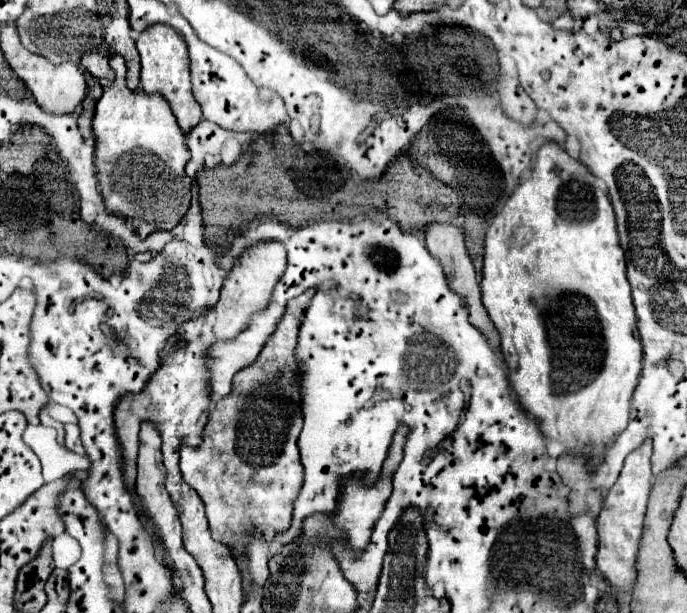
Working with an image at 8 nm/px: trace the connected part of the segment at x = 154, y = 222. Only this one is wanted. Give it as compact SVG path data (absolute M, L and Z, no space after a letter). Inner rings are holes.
M113 56L111 68L115 70L115 80L109 90L103 92L95 106L93 136L95 136L95 168L99 190L105 208L125 220L133 220L133 230L141 240L157 230L173 230L179 220L187 214L191 206L191 178L185 176L185 164L189 162L189 150L185 144L185 134L181 132L169 104L163 96L149 96L141 90L131 92L125 86L125 62L121 56Z

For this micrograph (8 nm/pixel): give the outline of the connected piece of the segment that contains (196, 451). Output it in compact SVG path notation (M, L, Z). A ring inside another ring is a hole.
M307 290L289 300L277 332L259 358L237 372L233 392L215 404L203 430L203 444L199 448L181 446L183 480L203 500L211 536L231 546L235 558L245 554L245 538L265 534L265 528L275 528L275 534L281 534L291 526L293 500L303 482L297 448L303 420L295 346L313 294L315 290Z

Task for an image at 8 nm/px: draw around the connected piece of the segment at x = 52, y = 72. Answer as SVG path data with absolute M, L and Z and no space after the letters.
M15 24L1 26L1 48L5 52L7 64L25 82L27 90L33 94L35 102L41 104L41 108L45 108L45 112L49 112L49 114L75 112L77 106L83 102L83 98L87 94L87 84L85 84L83 72L73 62L63 62L61 66L53 66L43 56L33 56L29 50L23 48L19 34L15 30Z

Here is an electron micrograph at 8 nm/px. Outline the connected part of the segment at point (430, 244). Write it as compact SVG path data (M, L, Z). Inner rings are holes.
M431 224L425 230L425 240L427 240L427 250L441 262L443 272L445 272L445 278L447 278L447 284L453 288L453 292L457 292L463 298L463 304L469 308L469 322L483 332L483 336L489 340L489 346L495 352L501 352L499 350L499 334L497 334L497 330L495 330L495 326L493 326L487 310L483 308L479 280L477 280L473 262L471 262L471 258L467 254L467 248L465 248L465 240L463 240L461 230L457 226L453 226L453 224Z

